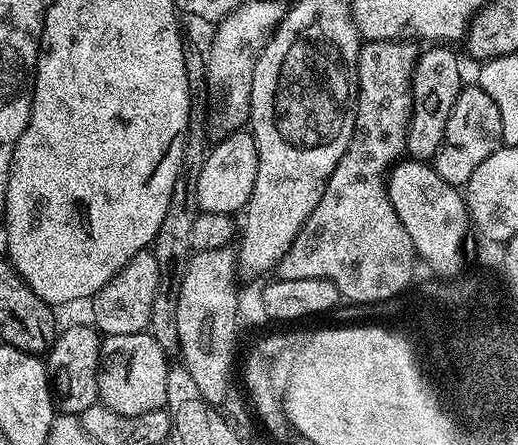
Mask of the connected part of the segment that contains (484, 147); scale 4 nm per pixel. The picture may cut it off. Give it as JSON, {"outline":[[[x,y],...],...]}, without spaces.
{"outline":[[[476,84],[463,85],[460,96],[452,108],[452,116],[448,116],[448,128],[444,132],[444,140],[437,156],[432,159],[434,171],[448,184],[462,188],[467,180],[502,146],[502,129],[500,128],[500,112],[496,104],[492,104],[492,96],[484,92]]]}

